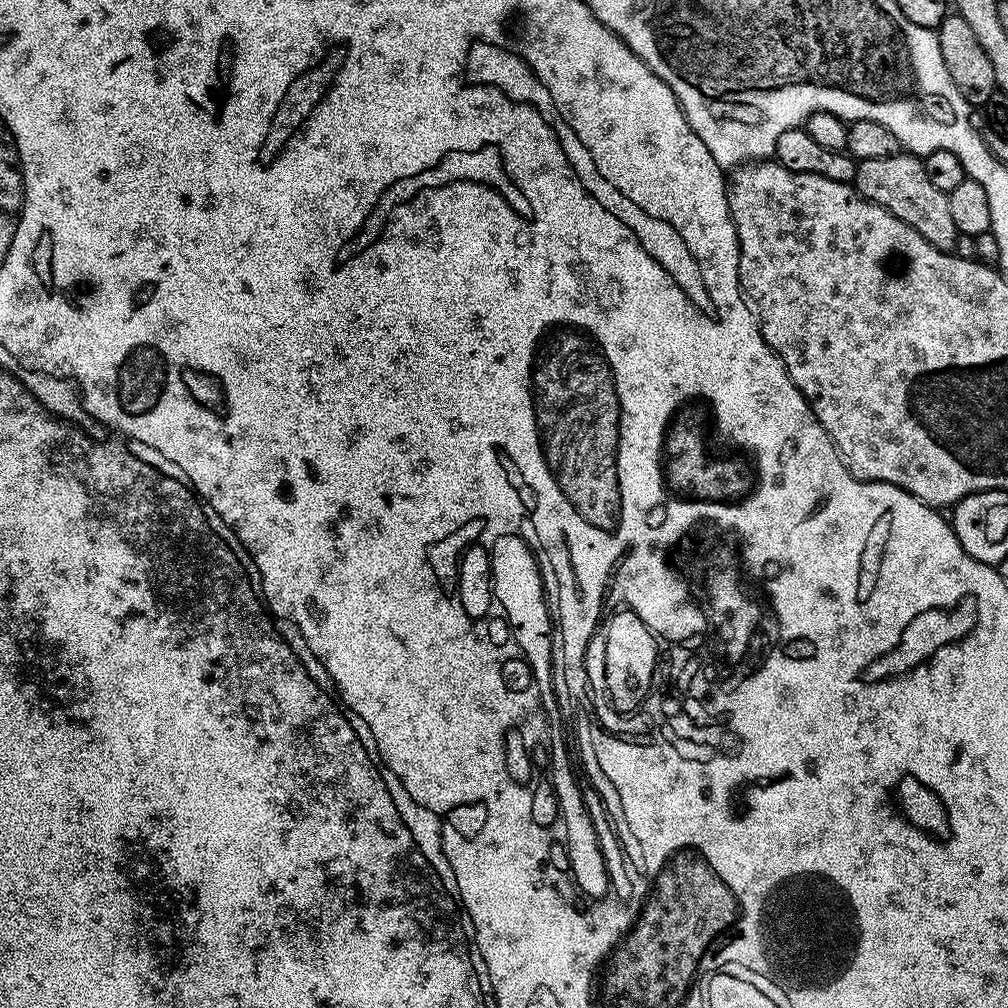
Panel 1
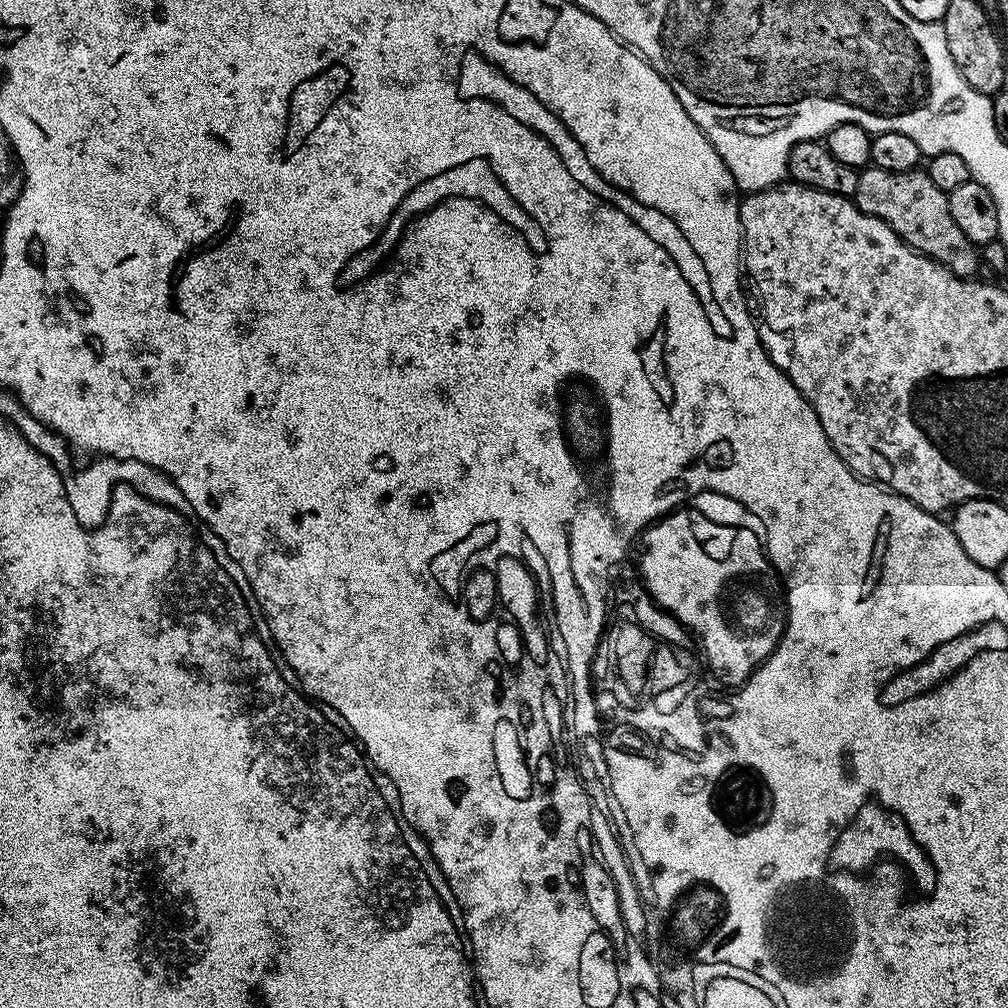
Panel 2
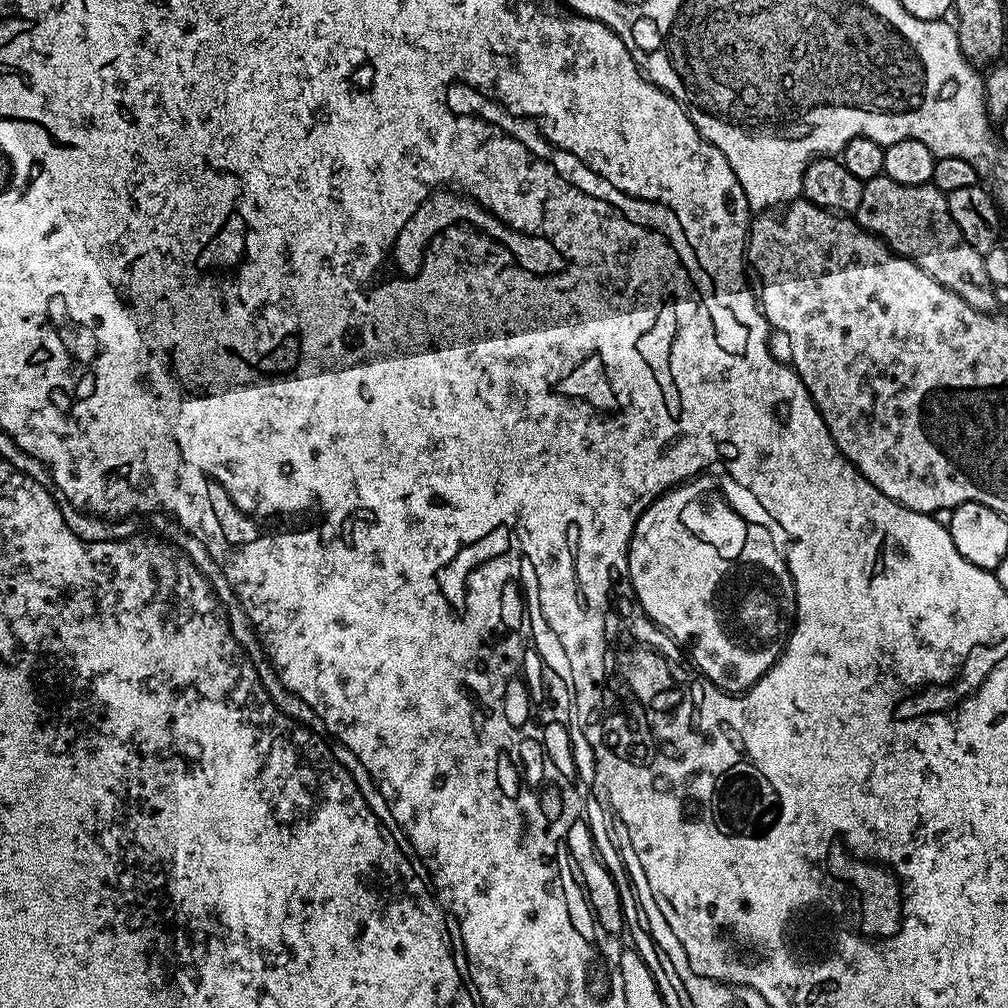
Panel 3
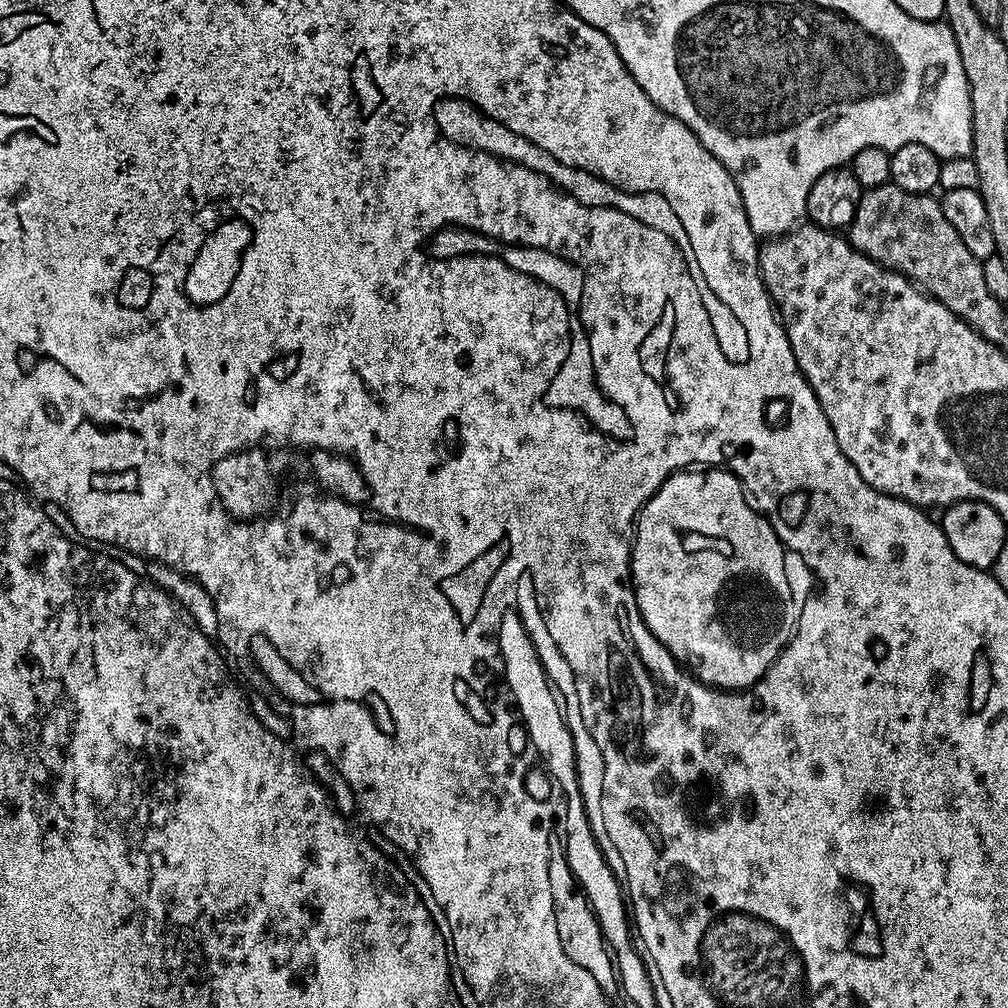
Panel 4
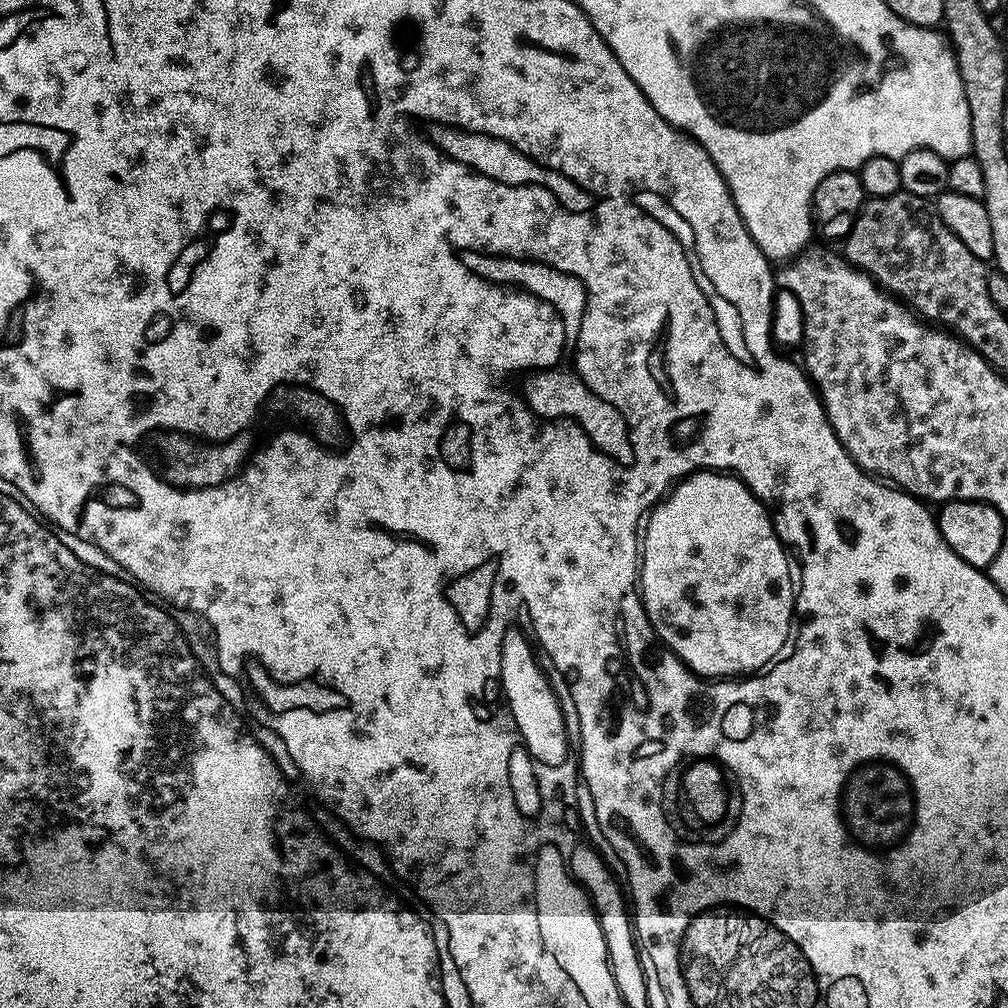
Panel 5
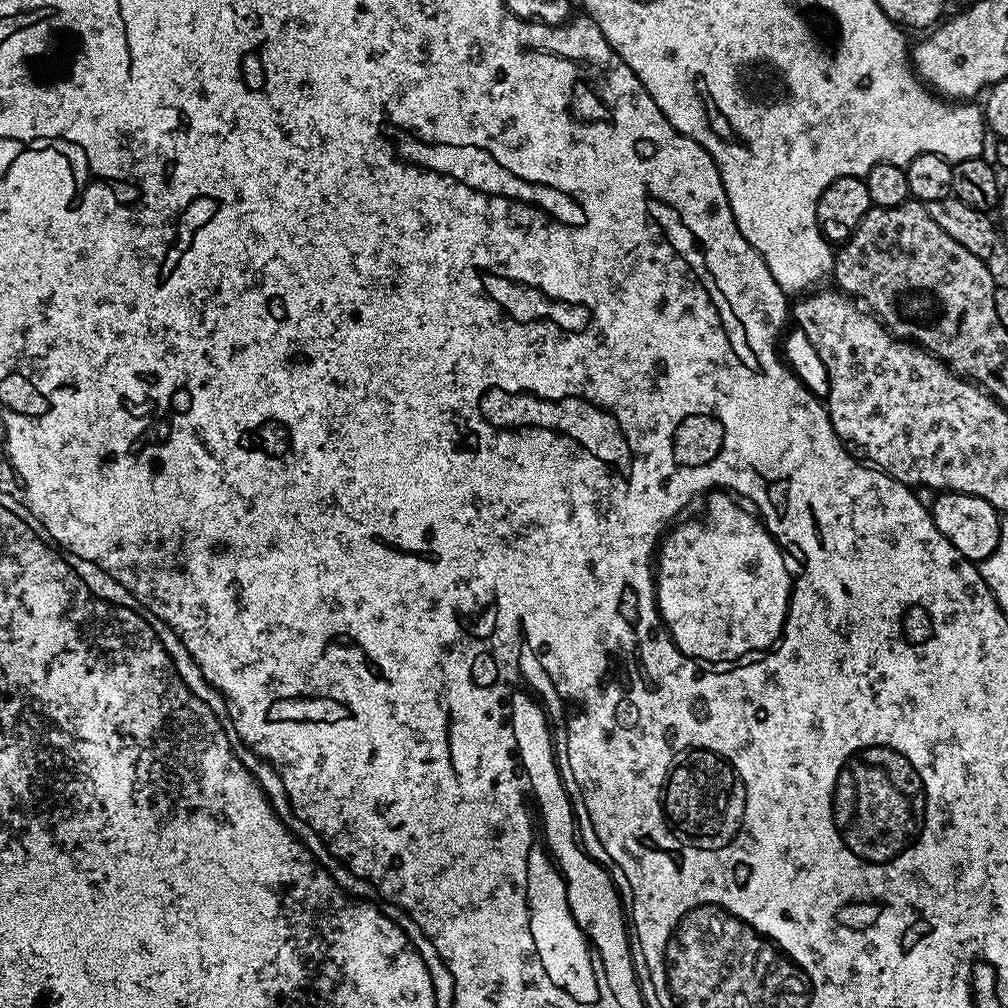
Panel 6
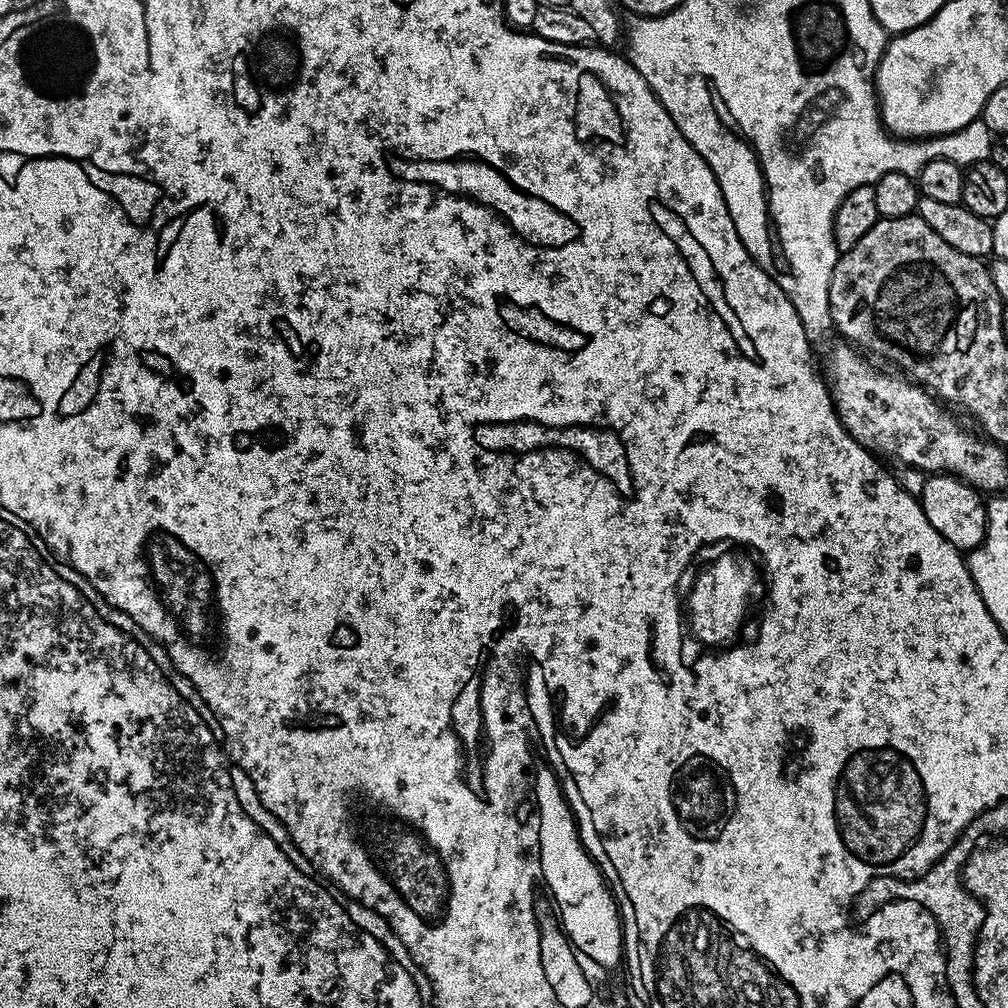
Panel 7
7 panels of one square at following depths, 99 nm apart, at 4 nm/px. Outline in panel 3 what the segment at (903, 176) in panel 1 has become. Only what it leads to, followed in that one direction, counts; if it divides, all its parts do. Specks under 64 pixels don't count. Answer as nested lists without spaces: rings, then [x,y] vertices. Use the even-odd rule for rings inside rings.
[[[883,174],[865,180],[862,202],[858,202],[854,219],[861,228],[879,236],[897,256],[905,256],[926,270],[934,282],[958,294],[962,302],[974,306],[979,312],[997,311],[998,289],[986,274],[984,253],[974,250],[974,246],[962,238],[962,230],[958,230],[954,218],[950,218],[947,195],[931,183],[902,186]]]

